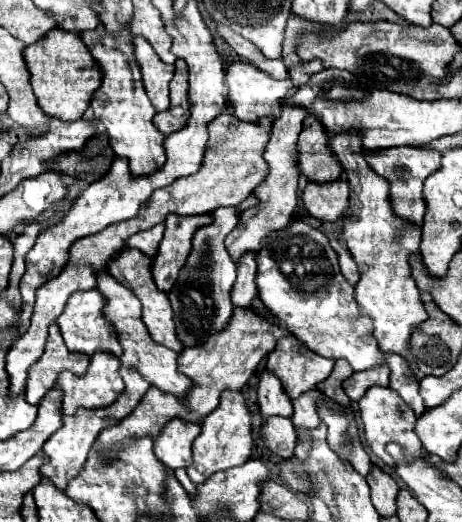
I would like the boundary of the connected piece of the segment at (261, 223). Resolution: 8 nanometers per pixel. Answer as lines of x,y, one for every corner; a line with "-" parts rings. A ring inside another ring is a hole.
283,107
281,117
275,119
275,123
273,123
271,139
265,147
265,161
269,165
269,175
267,175
265,183
261,187
257,187
257,191
253,191
257,205
249,207
241,213
241,223
225,239
227,253
231,255
231,259
235,263
239,263
239,259
247,251
259,251
261,241
271,231
277,231
291,223
291,215
297,205
297,185
299,185
299,175
297,175
297,169
293,167
293,163
297,161
295,143
297,143
297,135
301,133
303,119
305,119
305,111
301,111
301,107

